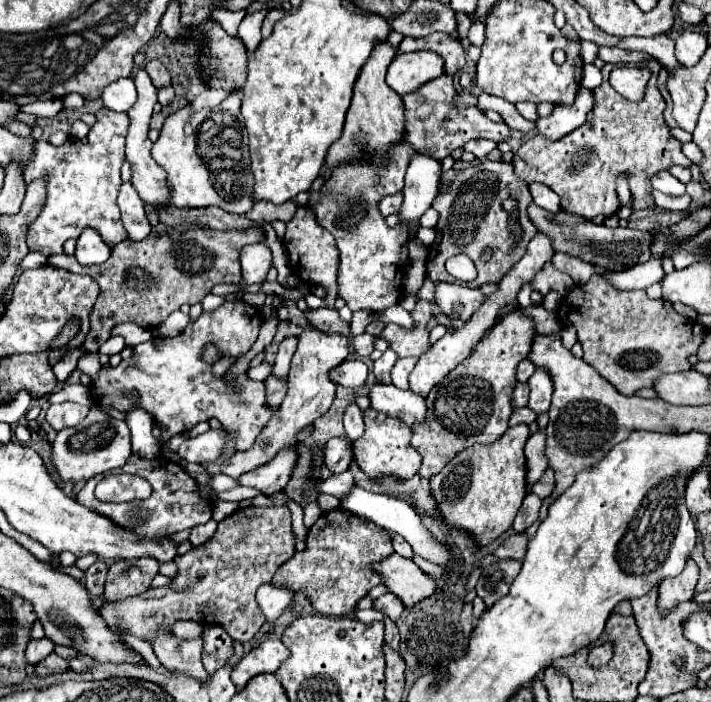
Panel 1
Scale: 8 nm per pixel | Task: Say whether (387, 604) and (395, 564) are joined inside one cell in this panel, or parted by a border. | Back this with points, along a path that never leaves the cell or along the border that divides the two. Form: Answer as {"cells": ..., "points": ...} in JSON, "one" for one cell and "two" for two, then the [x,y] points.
{"cells":"two","points":[[389,591],[393,592],[396,596],[398,596],[398,598],[404,603],[405,608]]}

